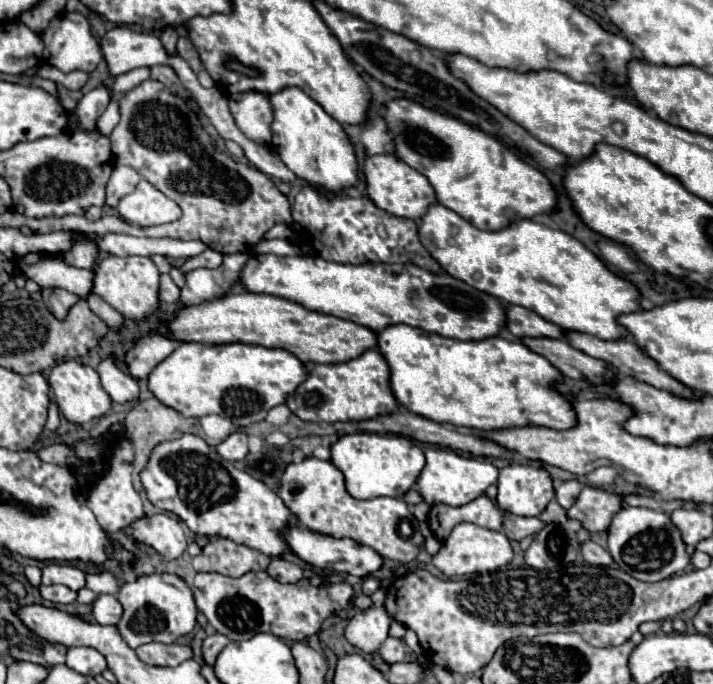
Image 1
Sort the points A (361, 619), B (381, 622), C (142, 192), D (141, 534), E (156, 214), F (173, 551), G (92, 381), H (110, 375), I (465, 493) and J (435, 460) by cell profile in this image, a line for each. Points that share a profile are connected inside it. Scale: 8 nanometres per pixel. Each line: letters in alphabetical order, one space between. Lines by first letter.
A B
C E
D F
G
H
I J

